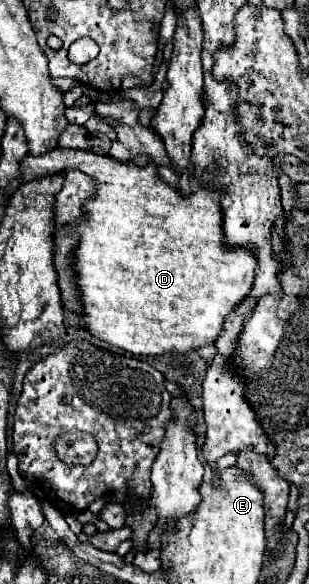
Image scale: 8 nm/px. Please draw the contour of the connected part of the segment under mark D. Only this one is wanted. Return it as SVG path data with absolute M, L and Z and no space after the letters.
M55 148L47 154L41 154L41 156L27 156L23 158L23 166L19 168L21 170L21 180L27 182L27 180L35 180L35 178L43 178L43 176L51 176L51 174L61 174L65 170L81 170L83 174L87 174L89 178L95 178L95 194L83 204L83 222L79 222L77 230L71 232L67 228L67 234L77 234L79 238L79 244L75 246L75 272L79 272L79 294L83 294L83 328L103 340L103 342L109 342L117 348L123 348L131 354L137 354L137 356L157 356L157 354L163 354L163 352L179 352L179 354L185 354L189 348L191 350L197 350L199 346L203 344L213 344L215 338L219 336L221 328L223 328L223 322L227 318L227 314L249 294L251 286L253 286L253 272L255 272L255 254L251 250L243 250L243 248L237 248L237 250L229 250L225 248L223 244L223 232L221 232L221 208L219 208L219 192L207 192L203 188L195 190L191 196L187 198L181 198L181 194L165 184L163 180L157 178L157 172L155 172L155 164L147 164L147 166L135 166L135 164L121 164L109 156L99 156L99 154L93 154L91 150L69 150L69 148Z

